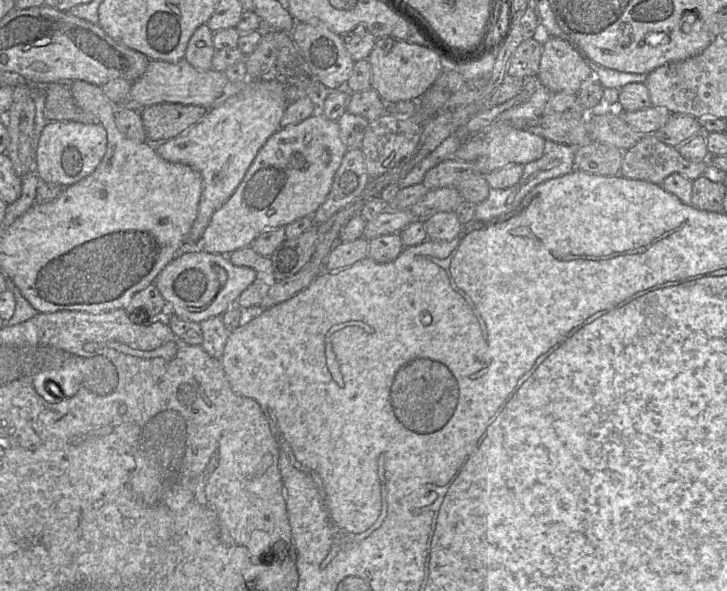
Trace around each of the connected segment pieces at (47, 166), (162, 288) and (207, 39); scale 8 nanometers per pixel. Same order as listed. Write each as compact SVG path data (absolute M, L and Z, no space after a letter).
M77 121L48 122L37 147L37 175L45 182L73 185L90 175L107 150L107 132L101 123L84 124Z
M202 249L190 250L189 252L180 252L170 263L168 263L163 268L163 270L158 274L157 278L155 279L155 285L157 286L163 298L167 301L167 304L170 306L173 314L184 320L200 323L211 317L222 316L231 306L237 304L237 299L240 294L254 282L256 278L256 271L250 267L233 265L230 262L228 256L229 255L210 253Z
M202 24L191 36L184 58L194 68L202 71L213 69L212 58L216 51L213 35L214 32L208 25Z

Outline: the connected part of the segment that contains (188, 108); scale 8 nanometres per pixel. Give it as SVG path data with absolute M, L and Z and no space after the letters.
M157 103L141 111L148 141L167 141L201 120L208 109L181 103Z

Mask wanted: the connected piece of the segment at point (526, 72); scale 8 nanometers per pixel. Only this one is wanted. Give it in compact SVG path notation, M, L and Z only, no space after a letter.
M529 38L523 41L511 57L508 75L518 78L537 76L542 49L539 39Z

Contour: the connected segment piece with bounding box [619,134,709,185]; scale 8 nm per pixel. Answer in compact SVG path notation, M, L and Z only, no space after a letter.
M654 134L642 135L640 140L630 149L624 151L619 175L628 180L645 181L662 185L664 179L673 173L678 173L692 182L703 175L708 161L687 160L673 146L660 141Z

